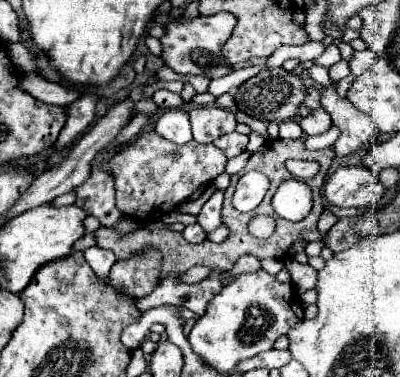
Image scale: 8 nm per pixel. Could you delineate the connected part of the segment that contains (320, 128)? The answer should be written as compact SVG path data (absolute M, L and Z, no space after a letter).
M321 108L321 110L315 110L309 116L301 118L299 126L303 128L303 132L307 136L317 136L317 134L323 134L331 128L331 116Z

